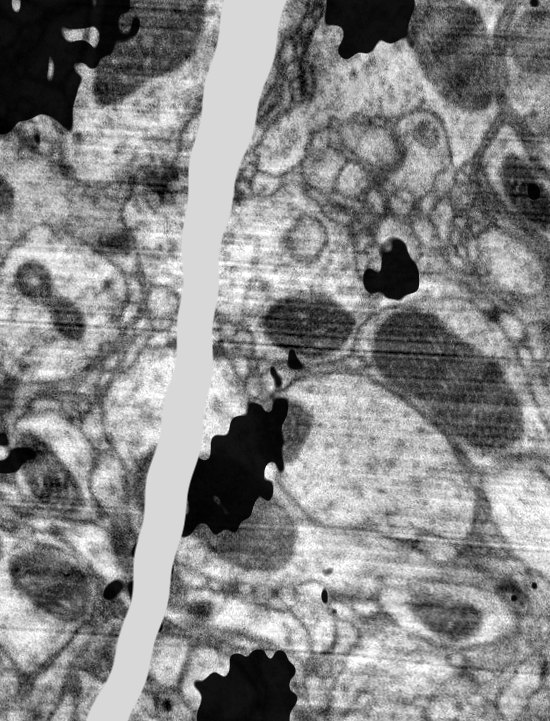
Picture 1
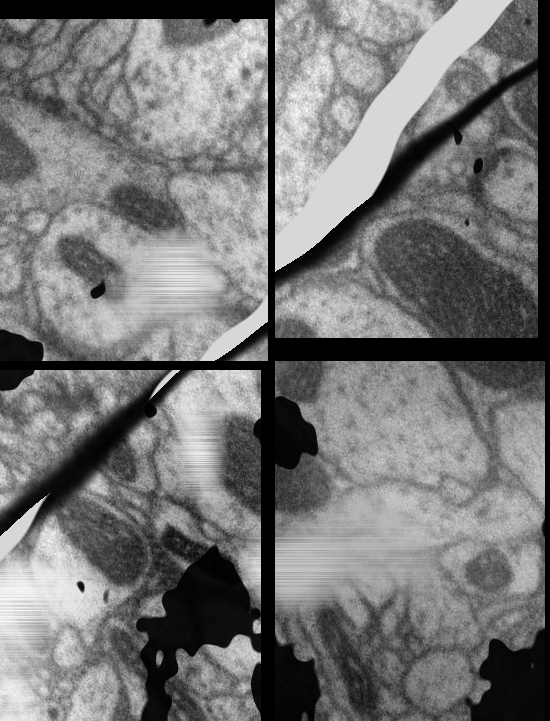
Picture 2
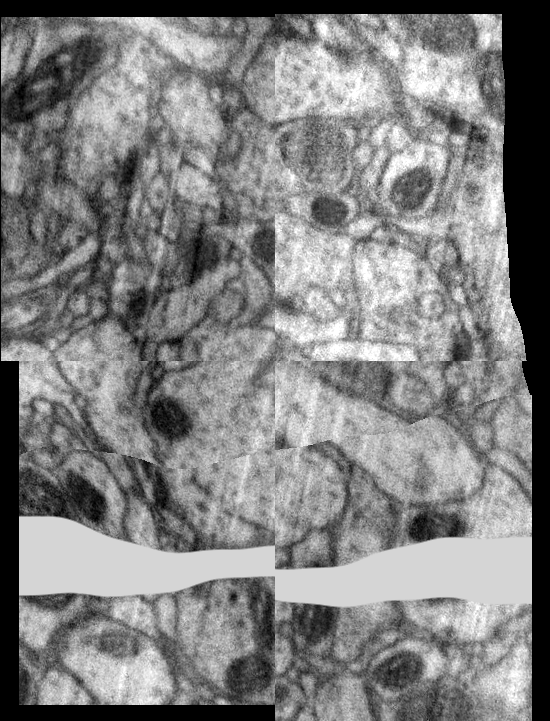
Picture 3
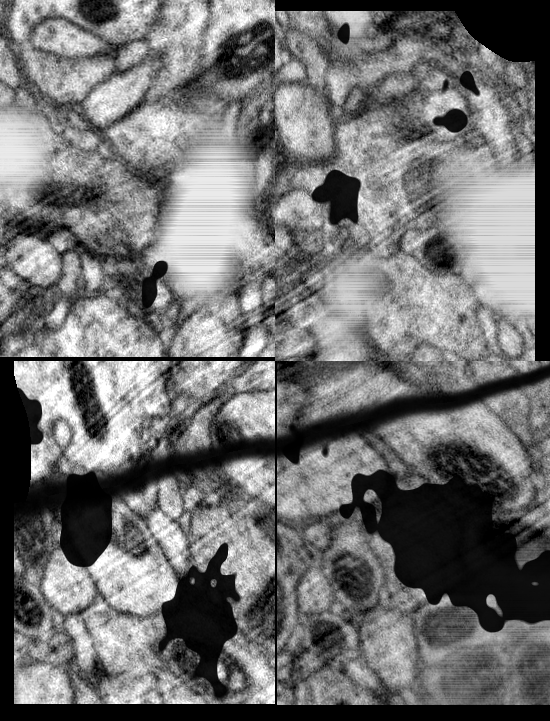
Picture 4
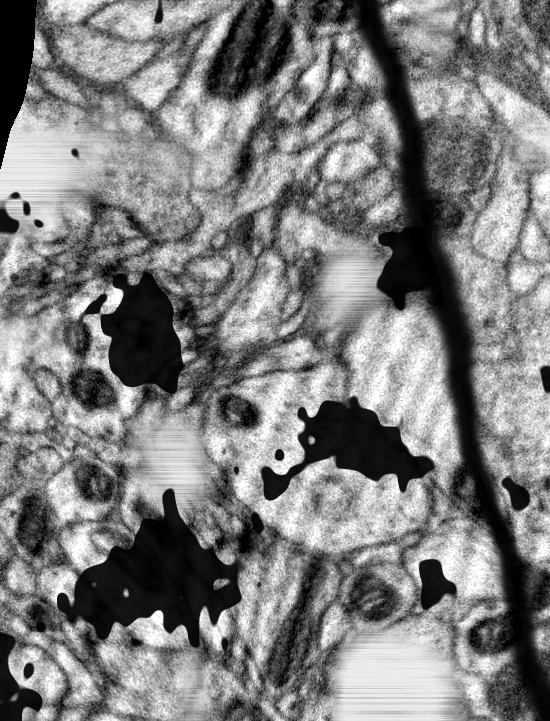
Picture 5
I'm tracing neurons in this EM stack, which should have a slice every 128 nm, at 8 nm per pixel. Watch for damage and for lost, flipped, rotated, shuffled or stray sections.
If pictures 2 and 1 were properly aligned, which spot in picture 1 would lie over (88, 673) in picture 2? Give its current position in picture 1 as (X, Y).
(27, 700)

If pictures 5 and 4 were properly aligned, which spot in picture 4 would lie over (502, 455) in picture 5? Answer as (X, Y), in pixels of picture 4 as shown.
(509, 404)

